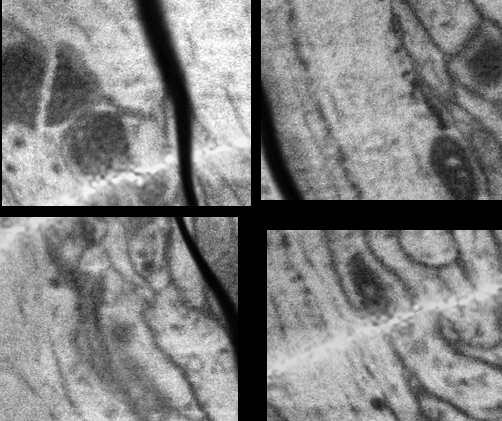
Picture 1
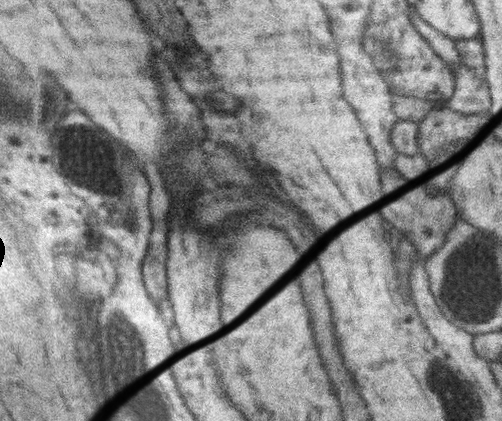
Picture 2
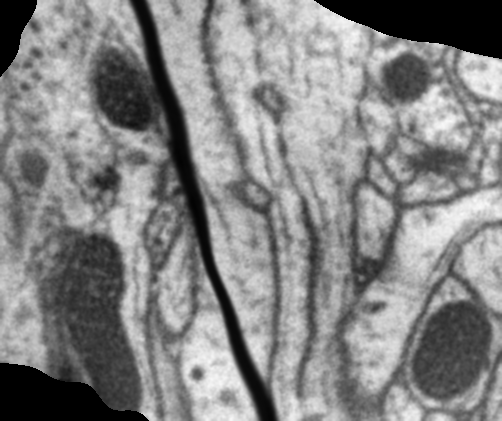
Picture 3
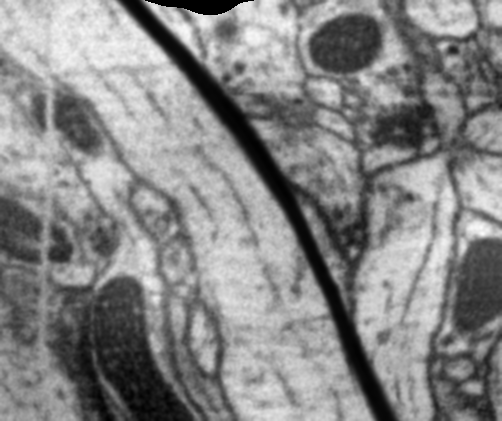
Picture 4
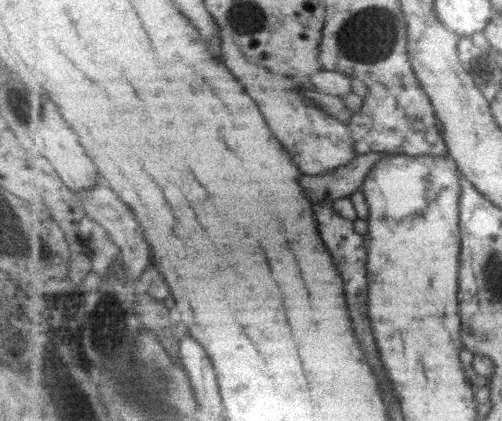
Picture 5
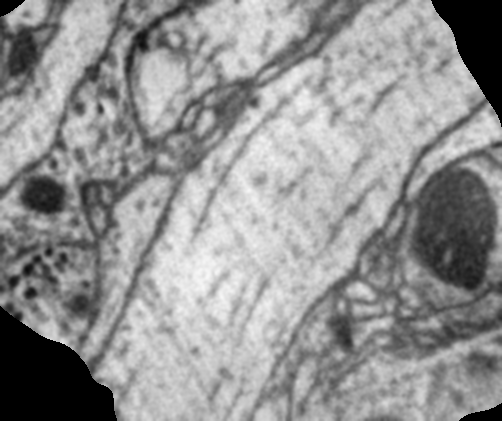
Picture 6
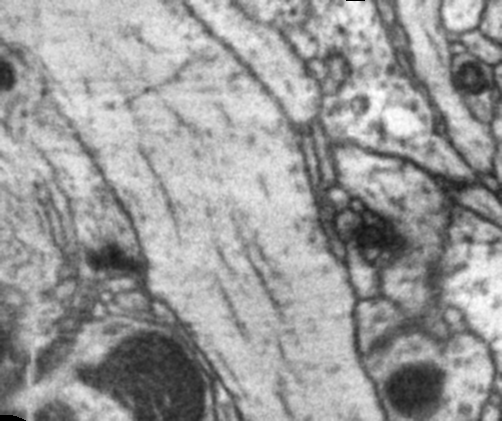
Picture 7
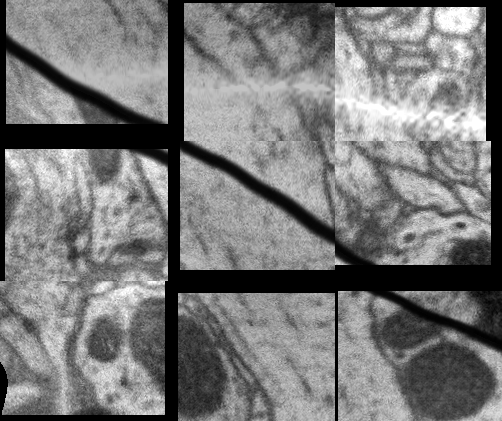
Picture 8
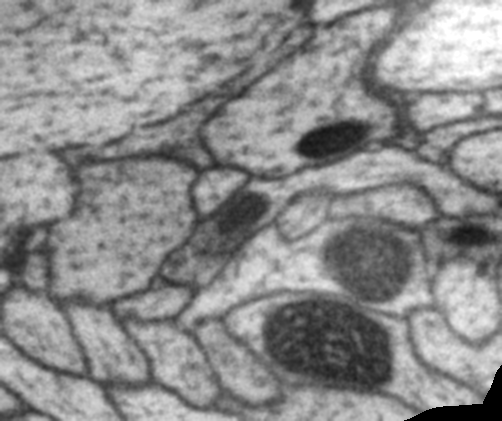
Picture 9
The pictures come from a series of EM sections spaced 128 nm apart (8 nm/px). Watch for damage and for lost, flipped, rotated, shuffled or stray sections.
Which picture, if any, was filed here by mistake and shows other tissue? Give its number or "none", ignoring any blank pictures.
9

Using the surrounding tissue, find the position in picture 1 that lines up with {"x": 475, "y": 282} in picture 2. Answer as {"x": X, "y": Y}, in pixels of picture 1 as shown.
{"x": 492, "y": 56}

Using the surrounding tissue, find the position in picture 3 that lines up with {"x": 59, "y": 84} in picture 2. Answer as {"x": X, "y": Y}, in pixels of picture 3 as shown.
{"x": 124, "y": 25}

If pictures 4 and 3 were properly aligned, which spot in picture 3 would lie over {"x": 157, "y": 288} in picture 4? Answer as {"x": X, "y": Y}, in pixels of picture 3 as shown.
{"x": 136, "y": 258}

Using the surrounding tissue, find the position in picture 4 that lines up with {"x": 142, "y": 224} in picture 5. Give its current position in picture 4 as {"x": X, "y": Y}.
{"x": 166, "y": 212}

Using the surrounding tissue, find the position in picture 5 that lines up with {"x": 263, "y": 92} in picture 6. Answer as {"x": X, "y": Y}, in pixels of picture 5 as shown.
{"x": 343, "y": 275}

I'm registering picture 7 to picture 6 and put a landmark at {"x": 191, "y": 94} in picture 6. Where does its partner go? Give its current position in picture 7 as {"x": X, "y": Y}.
{"x": 377, "y": 216}

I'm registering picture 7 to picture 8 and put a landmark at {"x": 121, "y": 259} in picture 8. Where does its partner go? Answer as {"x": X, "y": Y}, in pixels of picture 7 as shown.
{"x": 108, "y": 272}

